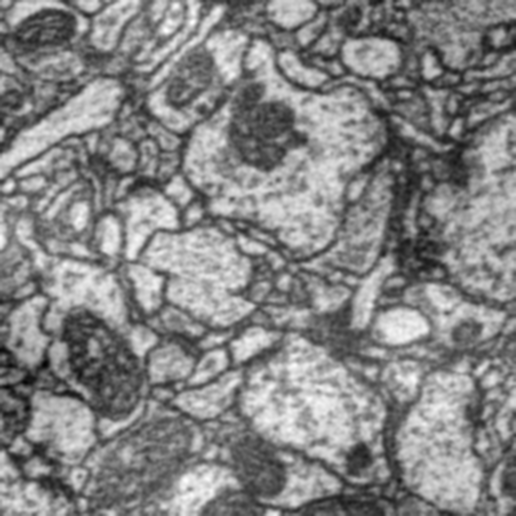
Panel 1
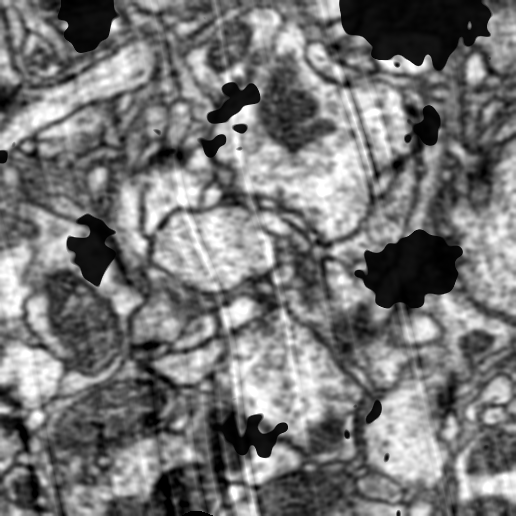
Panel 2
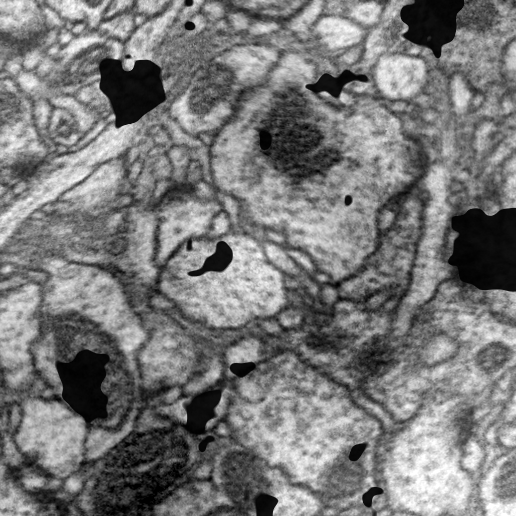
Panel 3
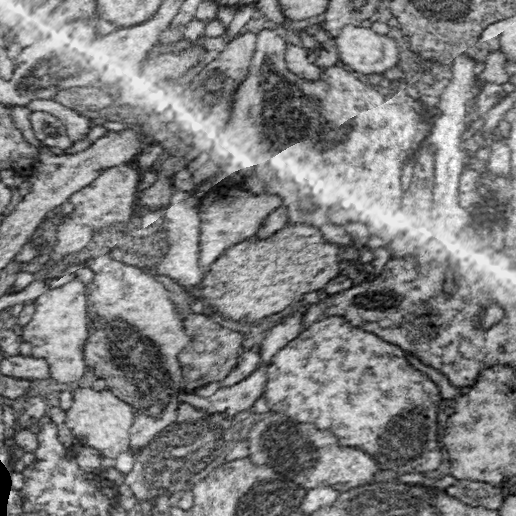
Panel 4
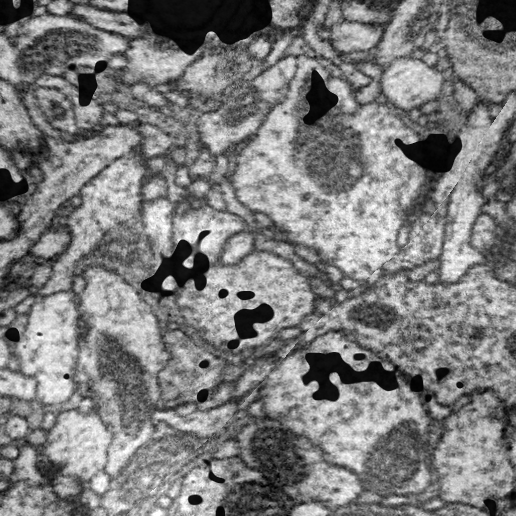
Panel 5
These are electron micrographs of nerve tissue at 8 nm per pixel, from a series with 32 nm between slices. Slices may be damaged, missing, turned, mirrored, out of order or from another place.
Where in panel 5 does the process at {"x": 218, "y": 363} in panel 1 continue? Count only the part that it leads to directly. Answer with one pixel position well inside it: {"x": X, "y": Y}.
{"x": 223, "y": 395}

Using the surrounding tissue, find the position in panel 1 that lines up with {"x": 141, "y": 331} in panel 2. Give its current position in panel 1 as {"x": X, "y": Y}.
{"x": 157, "y": 372}

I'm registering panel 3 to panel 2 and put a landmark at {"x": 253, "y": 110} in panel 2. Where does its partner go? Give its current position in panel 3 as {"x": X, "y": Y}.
{"x": 249, "y": 144}

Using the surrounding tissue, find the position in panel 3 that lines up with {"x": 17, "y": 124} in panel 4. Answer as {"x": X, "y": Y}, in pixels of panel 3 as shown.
{"x": 36, "y": 121}

